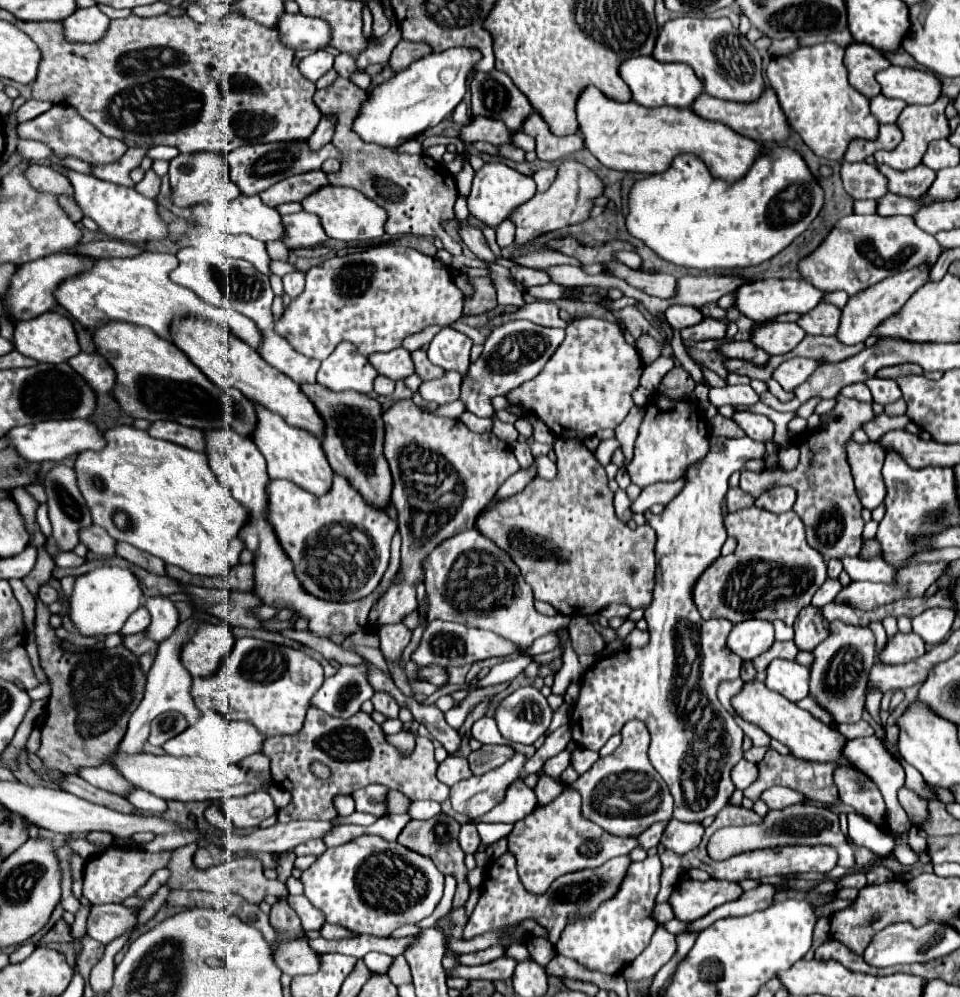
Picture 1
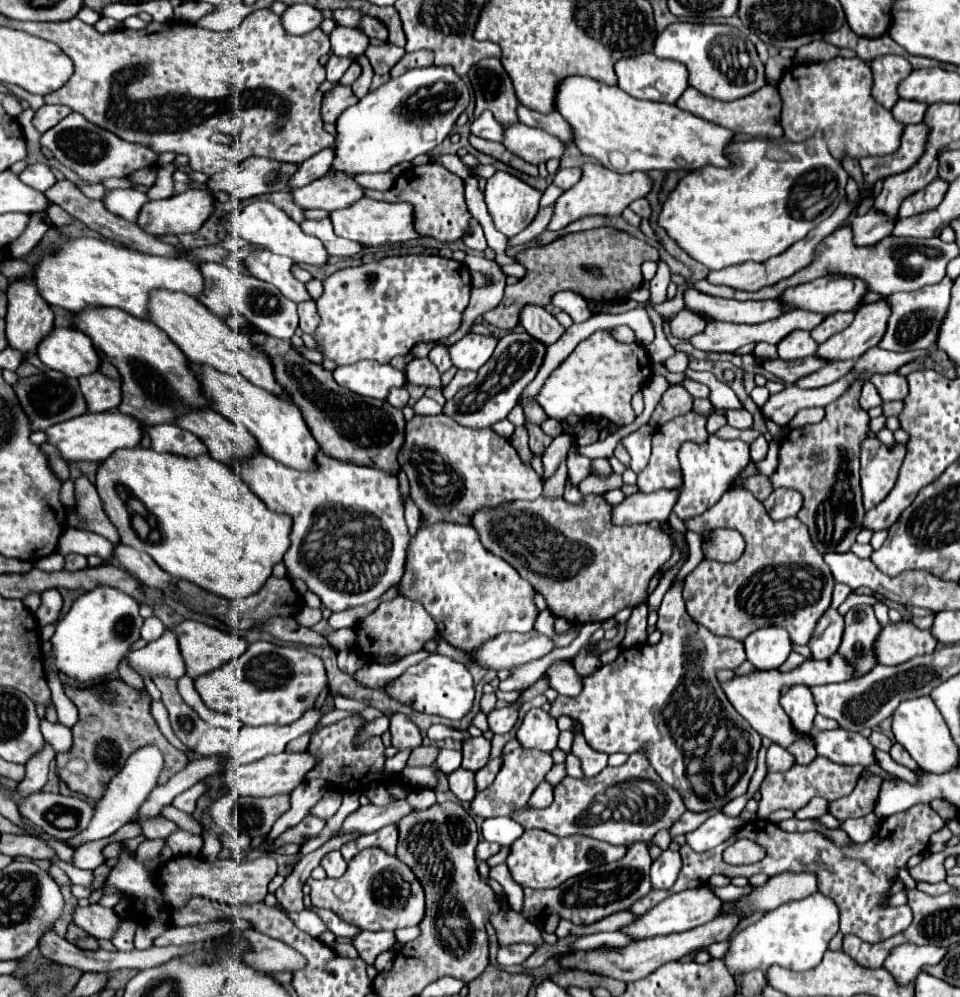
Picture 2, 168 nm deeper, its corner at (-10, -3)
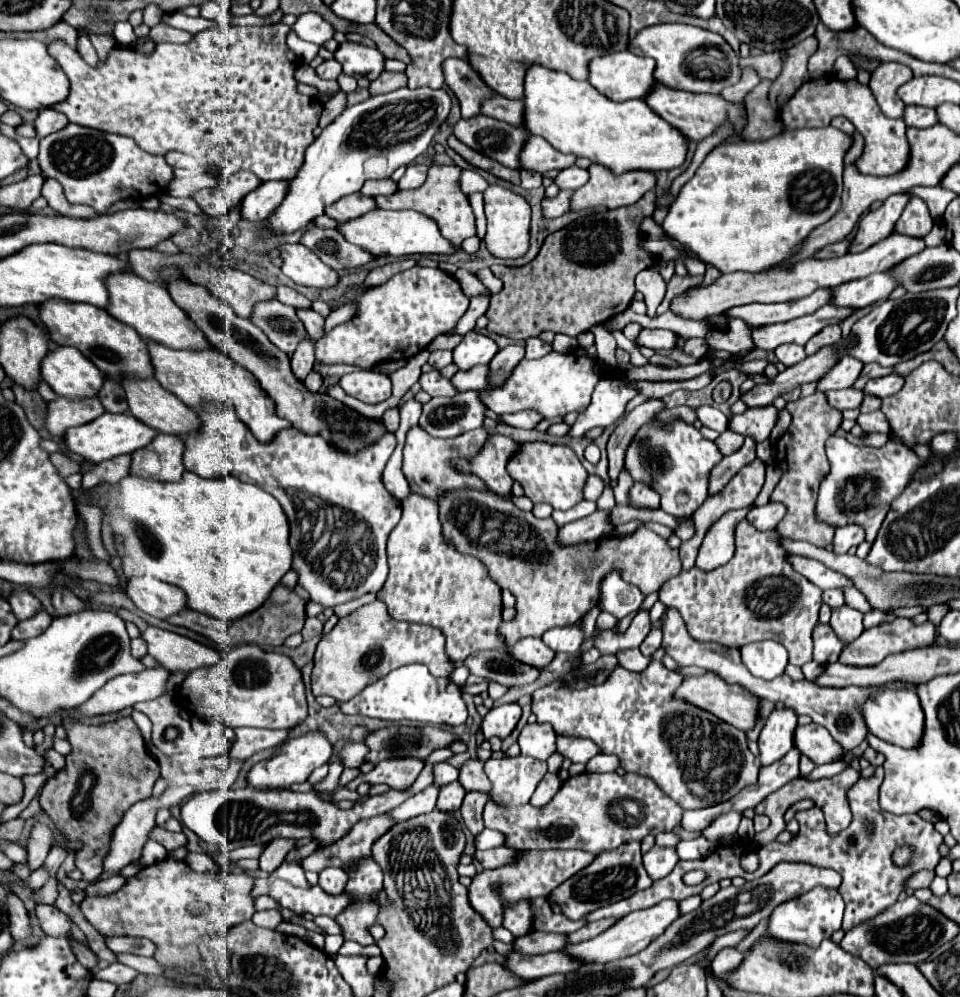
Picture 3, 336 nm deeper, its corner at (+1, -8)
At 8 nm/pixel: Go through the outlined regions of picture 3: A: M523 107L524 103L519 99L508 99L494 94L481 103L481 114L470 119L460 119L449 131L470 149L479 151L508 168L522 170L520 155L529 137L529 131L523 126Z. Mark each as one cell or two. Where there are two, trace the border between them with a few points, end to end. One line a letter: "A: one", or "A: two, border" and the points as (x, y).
A: two, border (481, 114), (502, 120), (522, 126)

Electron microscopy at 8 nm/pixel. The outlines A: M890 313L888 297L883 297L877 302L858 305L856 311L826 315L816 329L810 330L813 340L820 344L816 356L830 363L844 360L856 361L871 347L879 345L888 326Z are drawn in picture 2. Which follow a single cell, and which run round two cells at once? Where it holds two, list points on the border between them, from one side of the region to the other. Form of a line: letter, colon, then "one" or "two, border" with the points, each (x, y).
A: two, border (854, 311), (852, 322), (845, 329), (831, 335), (820, 345)

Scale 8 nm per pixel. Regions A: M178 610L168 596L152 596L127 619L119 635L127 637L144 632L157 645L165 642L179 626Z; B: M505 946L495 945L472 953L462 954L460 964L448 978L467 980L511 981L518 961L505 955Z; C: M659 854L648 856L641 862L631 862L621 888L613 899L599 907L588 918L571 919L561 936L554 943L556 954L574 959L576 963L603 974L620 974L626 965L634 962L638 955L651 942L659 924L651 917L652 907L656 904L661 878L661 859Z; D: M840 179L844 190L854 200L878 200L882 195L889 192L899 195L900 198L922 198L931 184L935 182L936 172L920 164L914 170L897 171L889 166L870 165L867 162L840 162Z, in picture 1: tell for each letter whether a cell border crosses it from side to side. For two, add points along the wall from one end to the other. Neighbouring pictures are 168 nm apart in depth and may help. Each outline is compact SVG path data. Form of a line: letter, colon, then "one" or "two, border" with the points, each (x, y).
A: two, border (142, 605), (148, 610), (150, 619), (144, 632)
B: two, border (505, 955), (482, 964), (460, 964)
C: one
D: two, border (878, 166), (878, 171), (886, 179), (886, 189), (888, 191)

